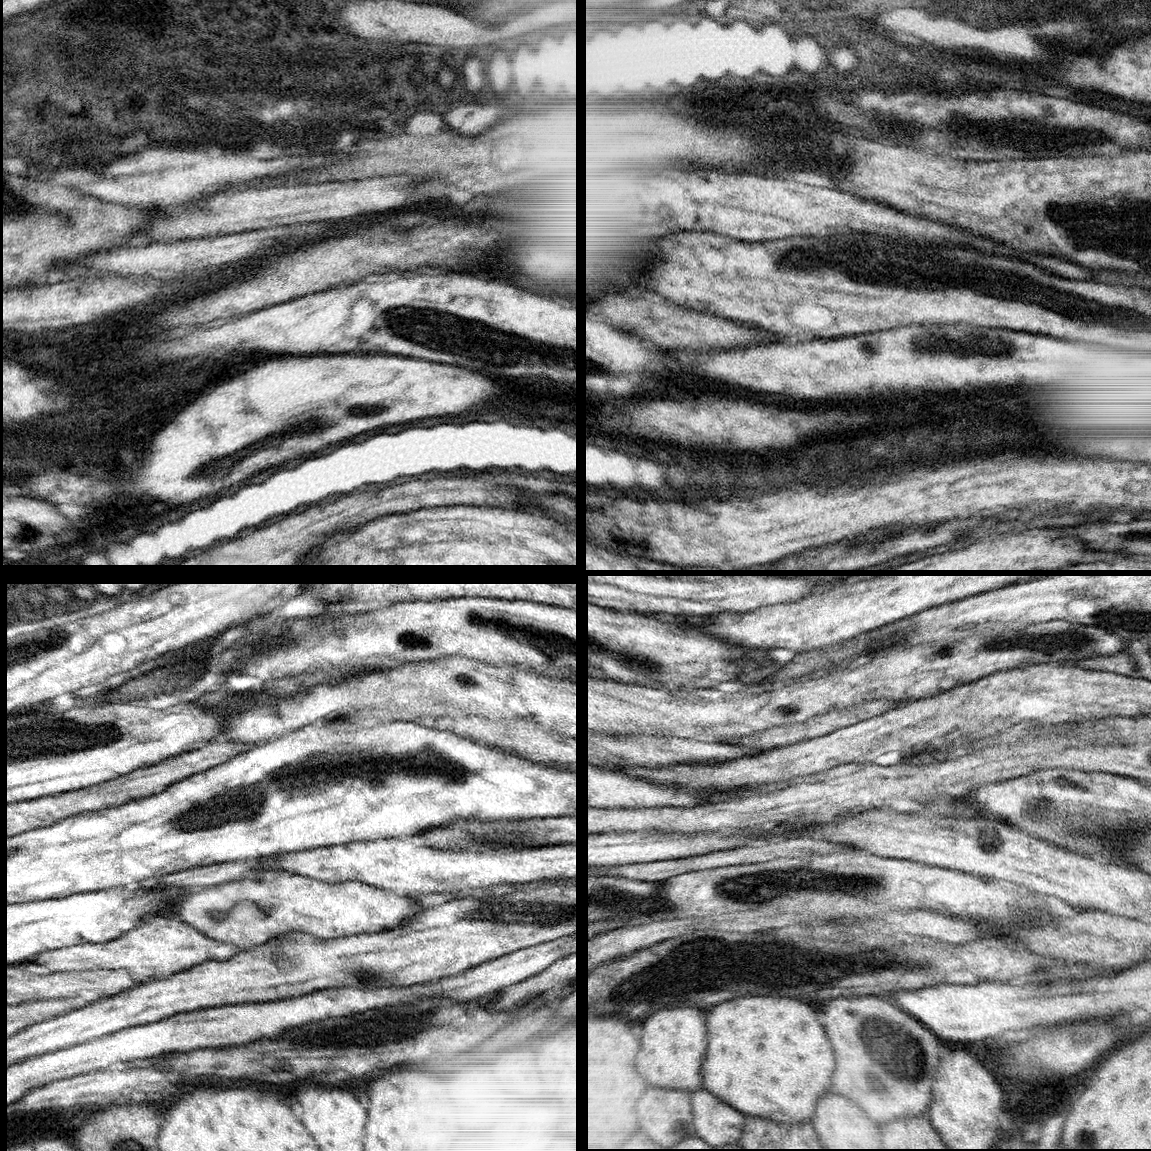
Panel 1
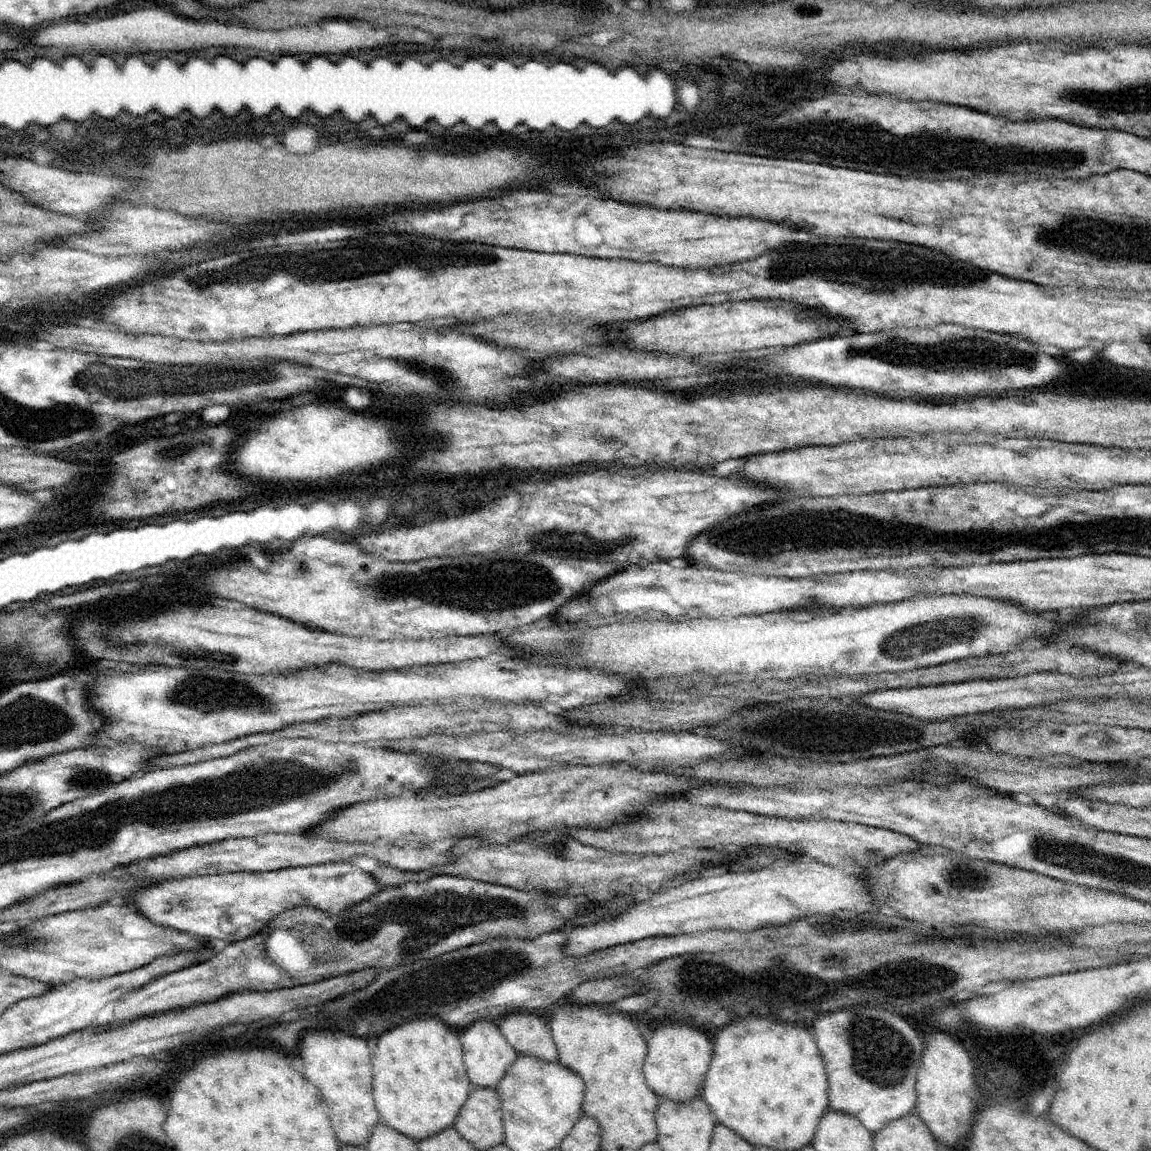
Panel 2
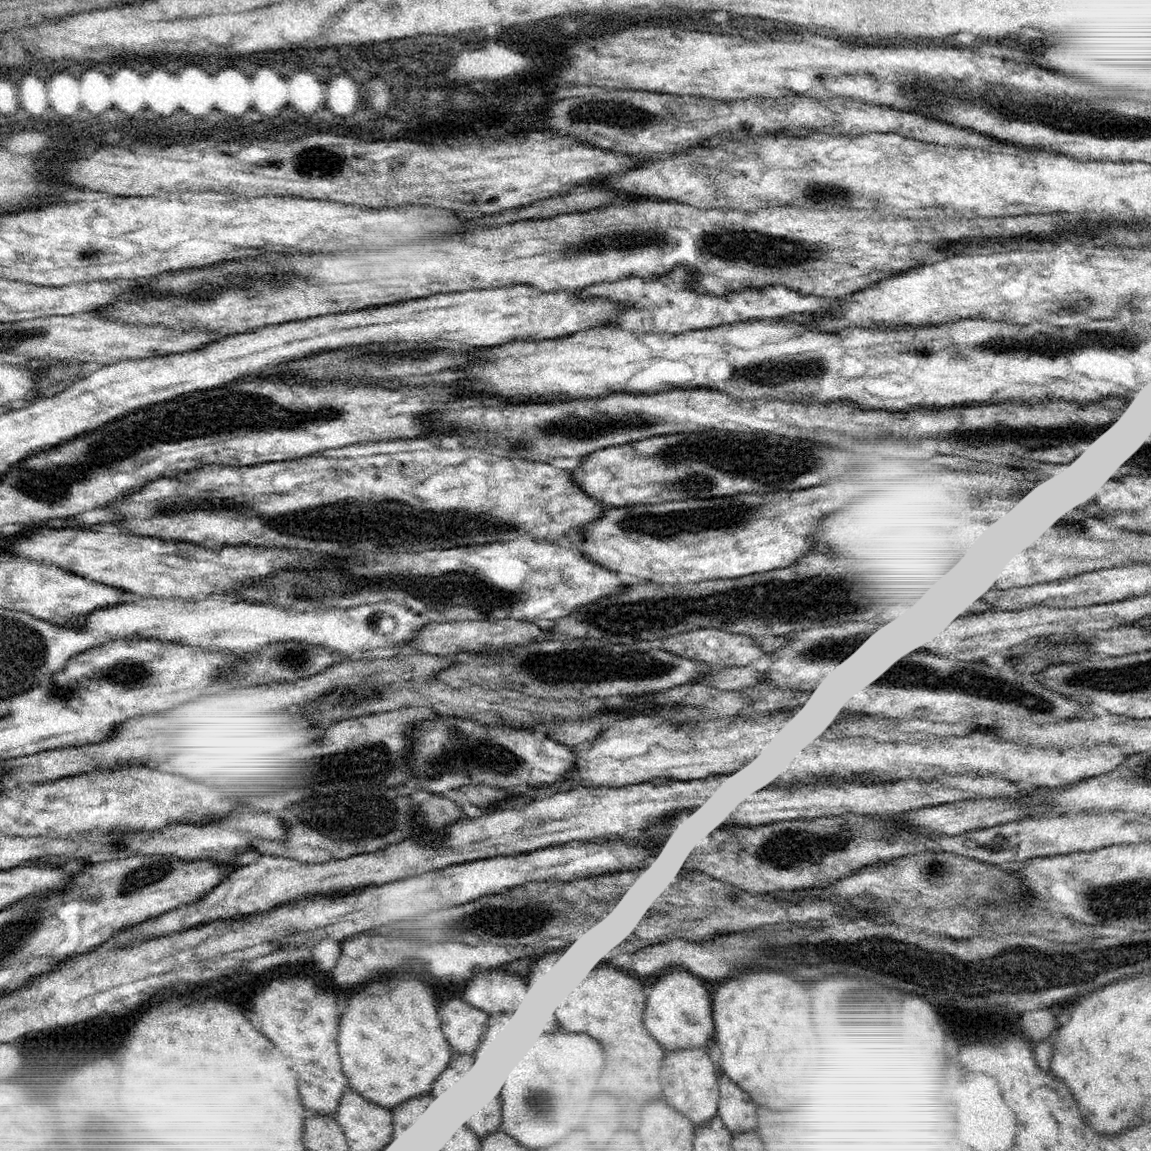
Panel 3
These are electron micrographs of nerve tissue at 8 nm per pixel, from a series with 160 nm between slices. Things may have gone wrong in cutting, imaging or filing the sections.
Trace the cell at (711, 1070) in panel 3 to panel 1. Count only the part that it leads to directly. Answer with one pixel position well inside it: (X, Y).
(667, 1114)

